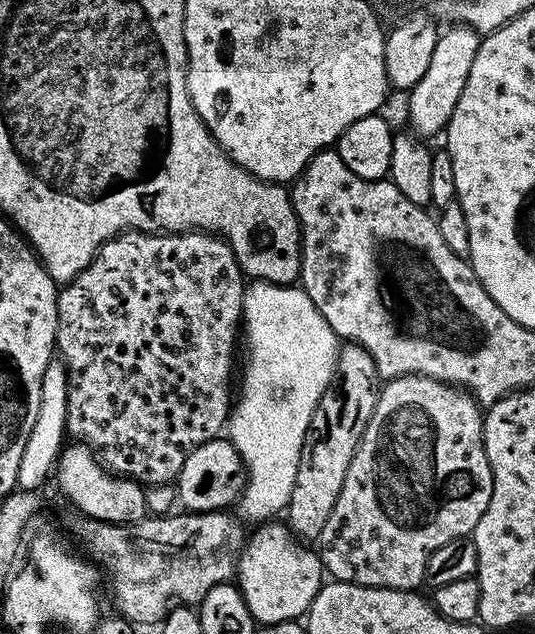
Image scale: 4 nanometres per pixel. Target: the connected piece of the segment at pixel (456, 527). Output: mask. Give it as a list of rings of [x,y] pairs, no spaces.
[[[422,374],[388,379],[380,387],[375,412],[351,468],[347,468],[343,492],[339,492],[319,539],[324,573],[330,579],[360,586],[417,590],[425,582],[431,552],[451,544],[451,540],[472,535],[475,524],[487,512],[487,504],[491,504],[492,487],[491,464],[483,444],[483,410],[477,399],[459,386]]]

